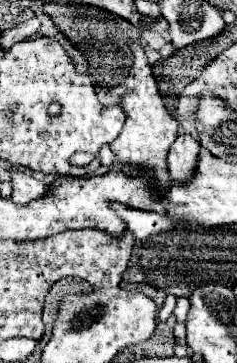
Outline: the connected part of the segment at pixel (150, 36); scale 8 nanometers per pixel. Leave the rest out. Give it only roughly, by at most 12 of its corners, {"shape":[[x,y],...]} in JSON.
{"shape":[[144,30],[141,38],[153,49],[159,50],[165,39],[154,30]]}

